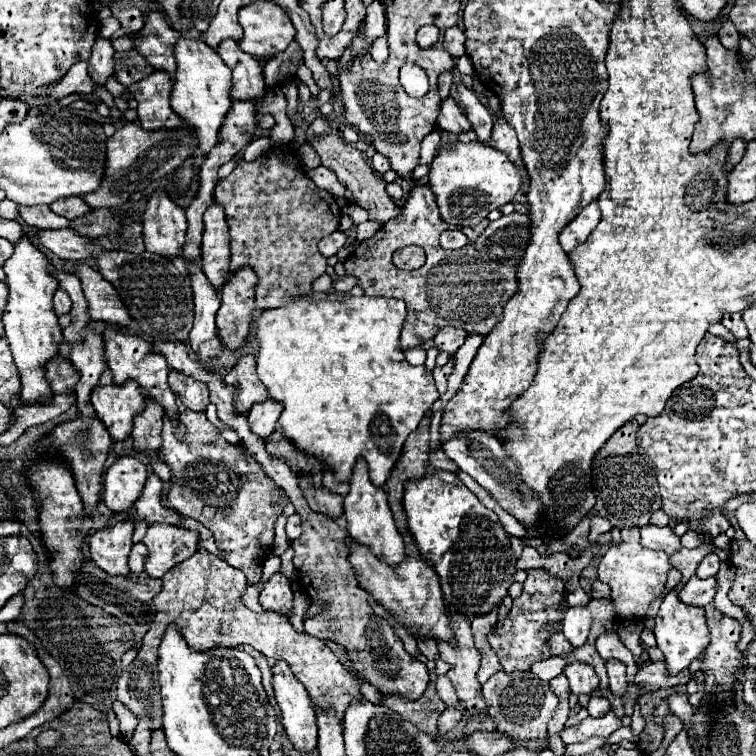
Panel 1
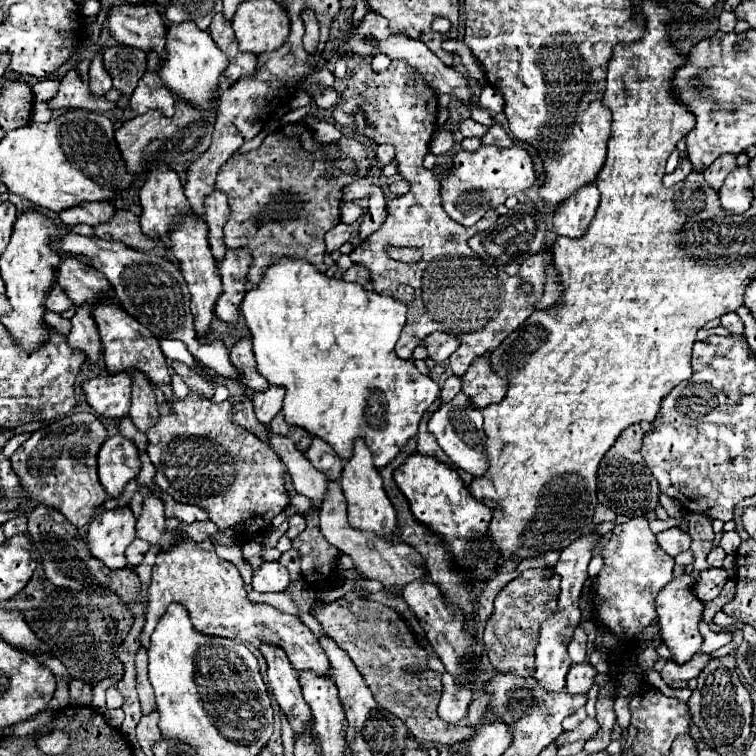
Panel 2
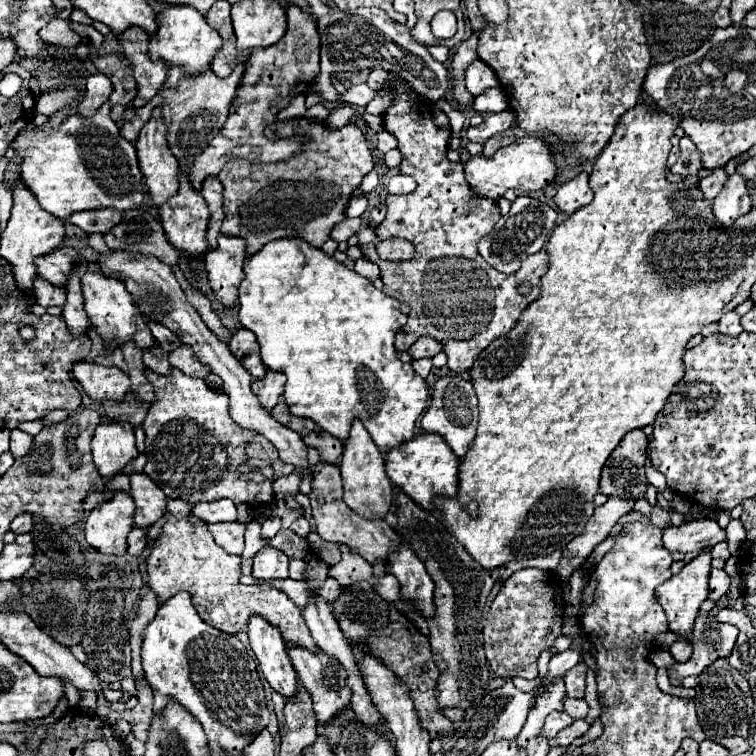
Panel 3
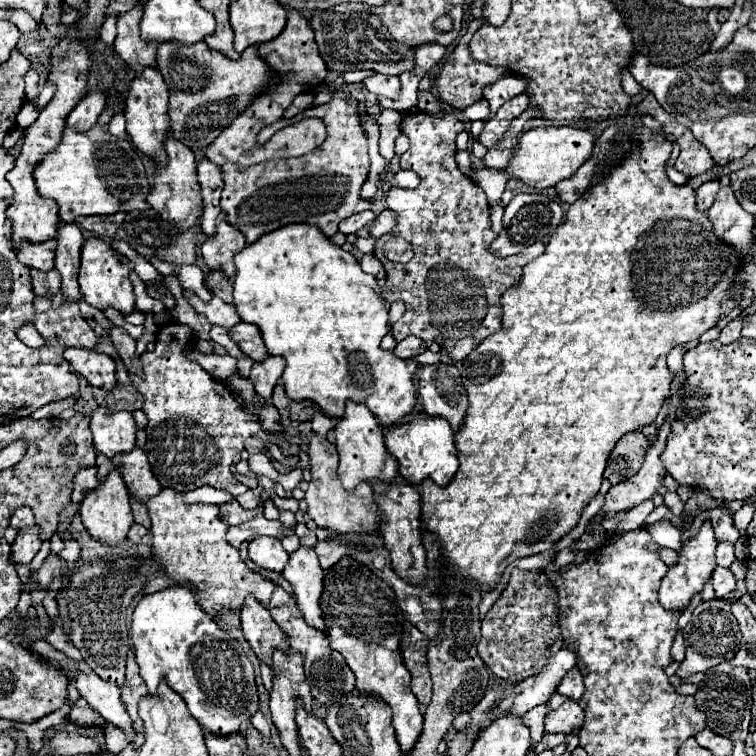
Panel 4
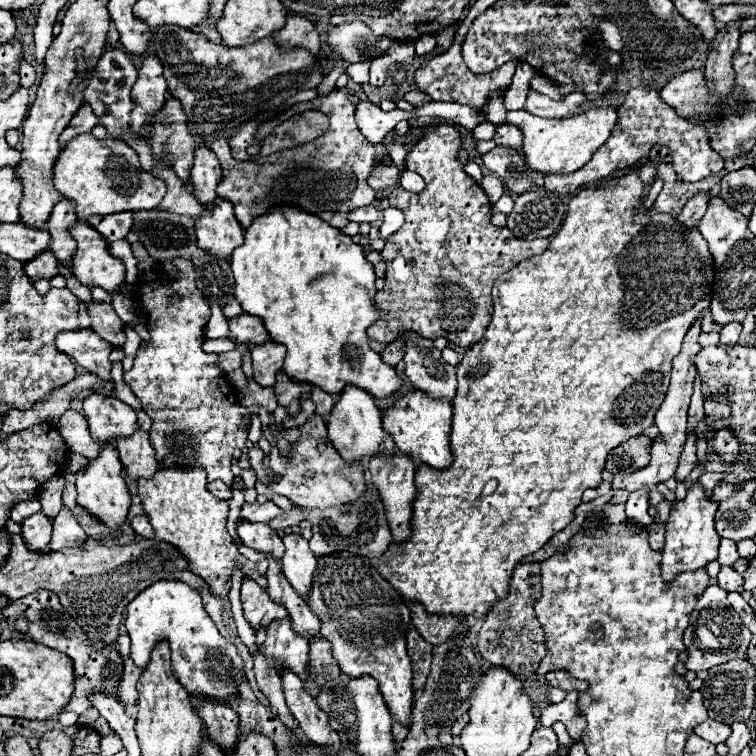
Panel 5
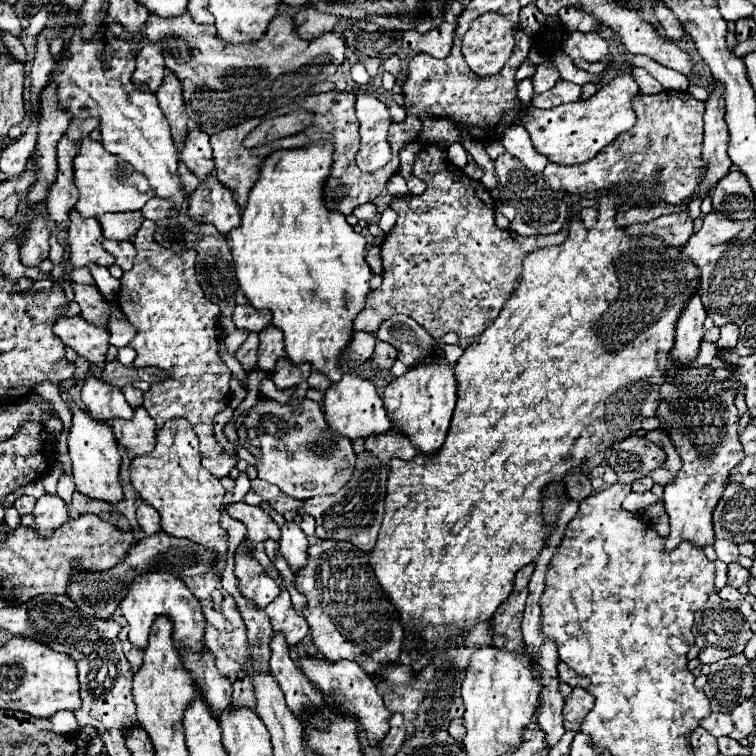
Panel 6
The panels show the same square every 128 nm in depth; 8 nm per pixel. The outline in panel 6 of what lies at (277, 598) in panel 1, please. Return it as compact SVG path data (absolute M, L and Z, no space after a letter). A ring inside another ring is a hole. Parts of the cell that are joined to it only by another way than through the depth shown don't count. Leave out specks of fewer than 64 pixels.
M238 502L238 504L228 506L228 514L234 520L244 522L248 530L248 540L252 542L266 542L266 540L278 542L280 540L280 528L270 518L270 514L266 514L260 506L248 506L244 502Z

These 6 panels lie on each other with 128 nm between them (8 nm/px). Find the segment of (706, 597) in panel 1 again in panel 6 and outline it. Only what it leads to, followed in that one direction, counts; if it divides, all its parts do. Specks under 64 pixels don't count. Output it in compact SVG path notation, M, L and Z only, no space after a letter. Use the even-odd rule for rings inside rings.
M728 564L728 586L740 588L748 582L748 570L744 570L740 564Z

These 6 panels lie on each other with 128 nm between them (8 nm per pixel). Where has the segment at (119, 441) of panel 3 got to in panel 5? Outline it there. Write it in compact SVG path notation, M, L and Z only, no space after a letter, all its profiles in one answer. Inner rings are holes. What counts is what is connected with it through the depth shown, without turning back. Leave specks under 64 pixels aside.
M96 392L84 398L84 416L88 420L90 434L98 444L128 438L138 430L136 412L128 404Z

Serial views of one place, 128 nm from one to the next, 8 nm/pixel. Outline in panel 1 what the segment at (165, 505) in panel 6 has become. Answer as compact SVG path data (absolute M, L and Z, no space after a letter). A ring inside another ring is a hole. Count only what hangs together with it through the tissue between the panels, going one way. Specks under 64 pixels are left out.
M198 550L194 556L184 560L184 564L178 564L176 568L172 568L172 572L166 572L162 582L162 592L158 592L154 600L158 612L136 656L136 662L142 664L130 664L130 668L126 668L118 680L118 700L136 718L150 718L150 730L162 728L162 702L156 700L156 694L160 692L156 662L160 640L170 624L180 630L188 646L196 652L206 652L212 648L238 648L240 644L250 644L274 662L284 660L290 666L292 674L304 684L312 702L320 708L334 710L338 718L344 718L344 712L352 704L352 700L364 700L364 696L360 694L358 678L342 666L342 662L322 640L316 640L308 634L298 634L292 628L290 620L284 620L284 616L276 612L248 610L240 598L246 590L244 574L228 566L218 556L212 556L206 550Z

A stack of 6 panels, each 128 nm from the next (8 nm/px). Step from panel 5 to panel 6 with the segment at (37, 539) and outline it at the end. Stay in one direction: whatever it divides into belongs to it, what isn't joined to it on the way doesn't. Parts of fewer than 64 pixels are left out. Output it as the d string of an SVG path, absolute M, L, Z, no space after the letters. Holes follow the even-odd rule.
M50 494L38 498L32 516L34 516L32 528L38 532L40 538L48 538L56 528L60 528L68 520L64 500L60 496L50 496Z

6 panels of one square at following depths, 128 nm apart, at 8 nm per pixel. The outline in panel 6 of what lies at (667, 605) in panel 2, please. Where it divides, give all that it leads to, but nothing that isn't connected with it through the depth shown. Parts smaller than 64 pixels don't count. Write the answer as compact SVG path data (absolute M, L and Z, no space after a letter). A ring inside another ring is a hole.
M668 368L666 382L660 386L660 408L658 418L660 422L668 424L668 436L672 444L676 446L678 454L682 456L682 468L672 484L664 488L664 508L670 518L670 534L666 538L664 550L670 552L680 546L680 542L688 540L696 548L704 548L708 544L714 544L714 530L712 530L712 512L716 504L722 498L722 492L726 488L726 480L730 470L744 460L744 450L738 440L738 410L734 406L734 390L724 390L722 382L714 380L714 374L708 368L686 368L684 372L676 372L676 368Z

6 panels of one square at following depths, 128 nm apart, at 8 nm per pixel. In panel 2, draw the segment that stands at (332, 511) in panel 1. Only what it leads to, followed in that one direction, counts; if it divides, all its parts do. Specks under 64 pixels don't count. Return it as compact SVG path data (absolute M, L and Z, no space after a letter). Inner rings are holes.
M268 434L268 436L272 436L270 446L274 448L274 452L288 466L296 492L304 494L310 500L322 502L328 490L328 478L320 470L316 470L306 456L300 456L300 452L296 452L296 446L292 444L292 440L276 434Z

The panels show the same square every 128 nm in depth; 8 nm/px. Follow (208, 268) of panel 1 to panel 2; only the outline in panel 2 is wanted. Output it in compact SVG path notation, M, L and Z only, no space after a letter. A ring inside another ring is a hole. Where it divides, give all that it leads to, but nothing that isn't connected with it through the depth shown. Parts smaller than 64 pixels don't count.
M214 190L206 202L204 202L204 208L206 208L206 224L208 224L208 244L210 244L210 250L212 250L212 256L214 260L222 262L224 260L224 254L226 254L226 246L224 246L224 224L228 222L228 216L230 216L230 208L228 208L228 202L226 202L226 196L218 190Z

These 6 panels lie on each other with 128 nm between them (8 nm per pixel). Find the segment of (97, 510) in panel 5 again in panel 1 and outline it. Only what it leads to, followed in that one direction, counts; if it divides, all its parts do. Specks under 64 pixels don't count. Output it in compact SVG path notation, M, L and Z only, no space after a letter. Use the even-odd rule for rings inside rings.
M120 522L94 532L88 540L90 560L110 576L128 576L128 554L132 550L132 522Z

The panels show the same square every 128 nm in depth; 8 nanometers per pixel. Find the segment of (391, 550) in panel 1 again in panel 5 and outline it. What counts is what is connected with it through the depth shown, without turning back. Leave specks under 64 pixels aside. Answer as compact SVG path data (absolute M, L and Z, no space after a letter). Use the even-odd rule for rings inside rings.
M348 386L338 394L336 406L328 418L328 436L344 462L362 462L366 456L370 458L376 454L384 454L388 458L394 454L394 440L382 430L380 410L376 408L374 398L356 386Z

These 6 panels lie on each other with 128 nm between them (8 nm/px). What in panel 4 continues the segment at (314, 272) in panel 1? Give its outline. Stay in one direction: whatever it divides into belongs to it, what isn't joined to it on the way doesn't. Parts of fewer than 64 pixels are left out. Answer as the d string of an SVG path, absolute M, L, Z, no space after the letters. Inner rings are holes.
M332 98L328 104L308 108L286 124L294 124L300 118L320 118L326 124L326 140L322 146L300 158L270 160L244 170L232 162L222 166L226 186L222 190L220 208L228 224L238 228L248 244L288 224L312 224L330 238L338 232L338 224L344 218L370 208L370 200L360 200L360 188L368 176L368 158L366 138L358 118L358 102Z

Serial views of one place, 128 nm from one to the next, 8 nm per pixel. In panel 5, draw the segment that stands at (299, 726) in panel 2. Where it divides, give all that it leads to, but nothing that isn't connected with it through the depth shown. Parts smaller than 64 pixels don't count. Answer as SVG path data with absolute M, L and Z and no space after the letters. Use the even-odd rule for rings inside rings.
M244 578L242 582L242 608L244 608L244 618L254 630L266 628L274 620L282 620L288 616L288 612L284 612L280 604L272 604L268 592L250 578Z

